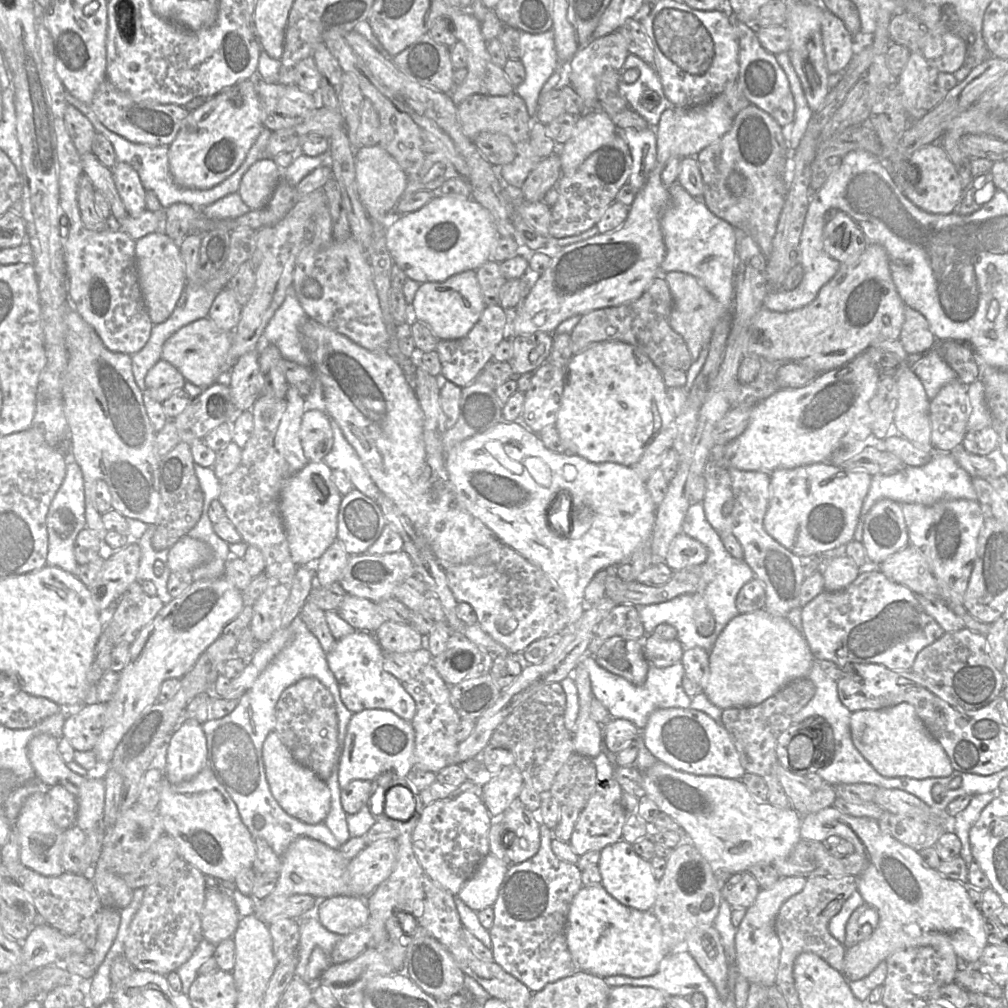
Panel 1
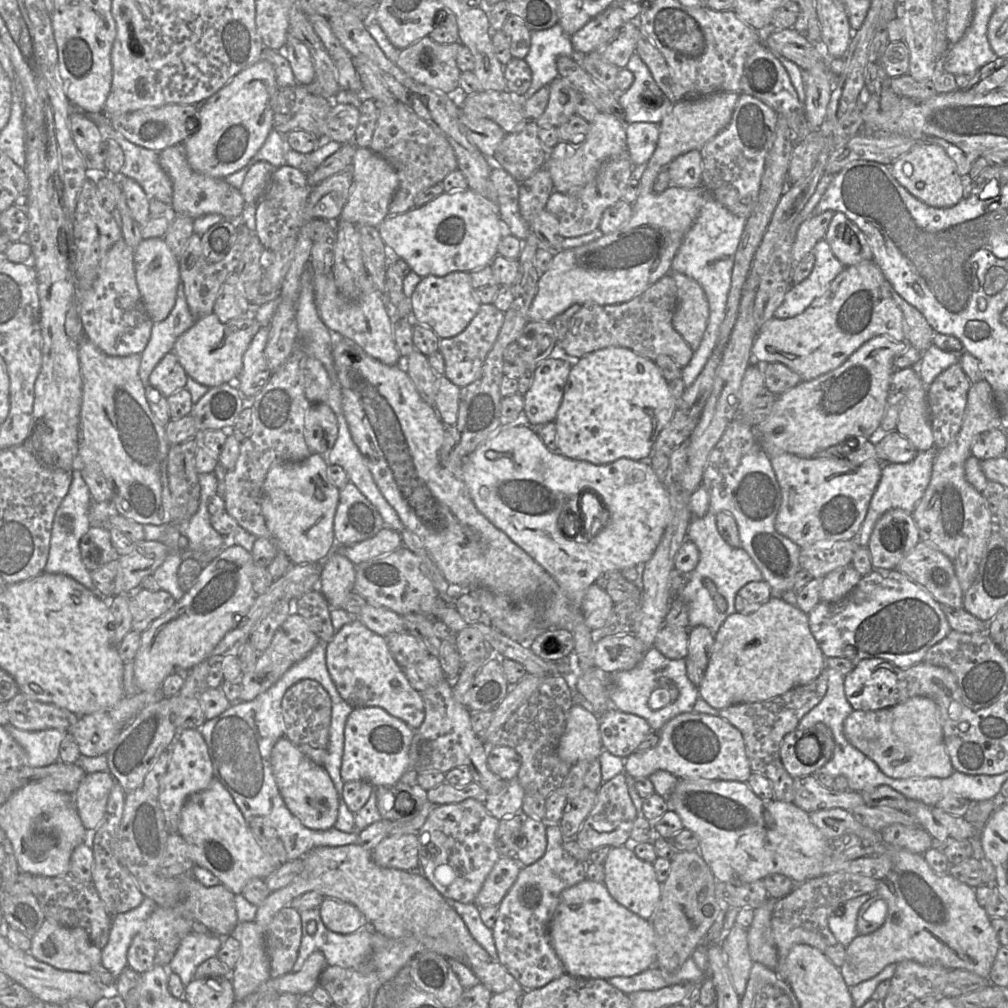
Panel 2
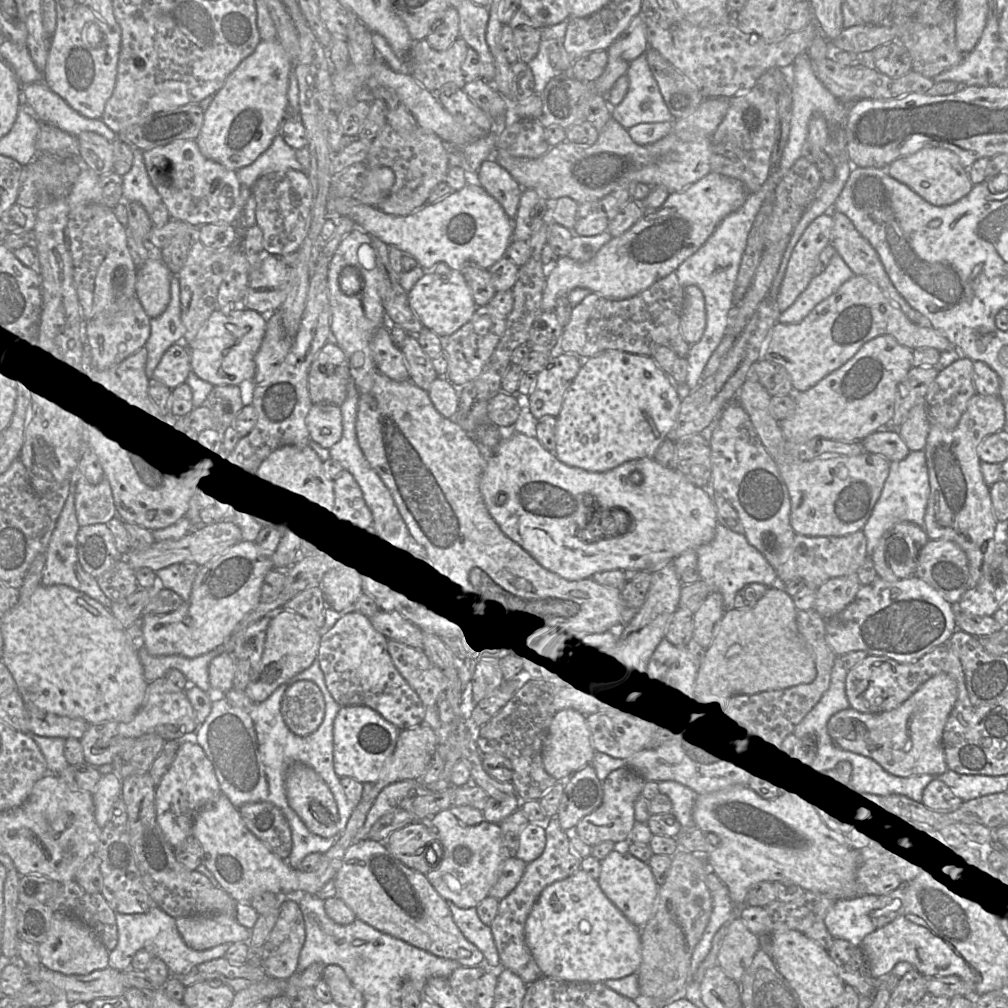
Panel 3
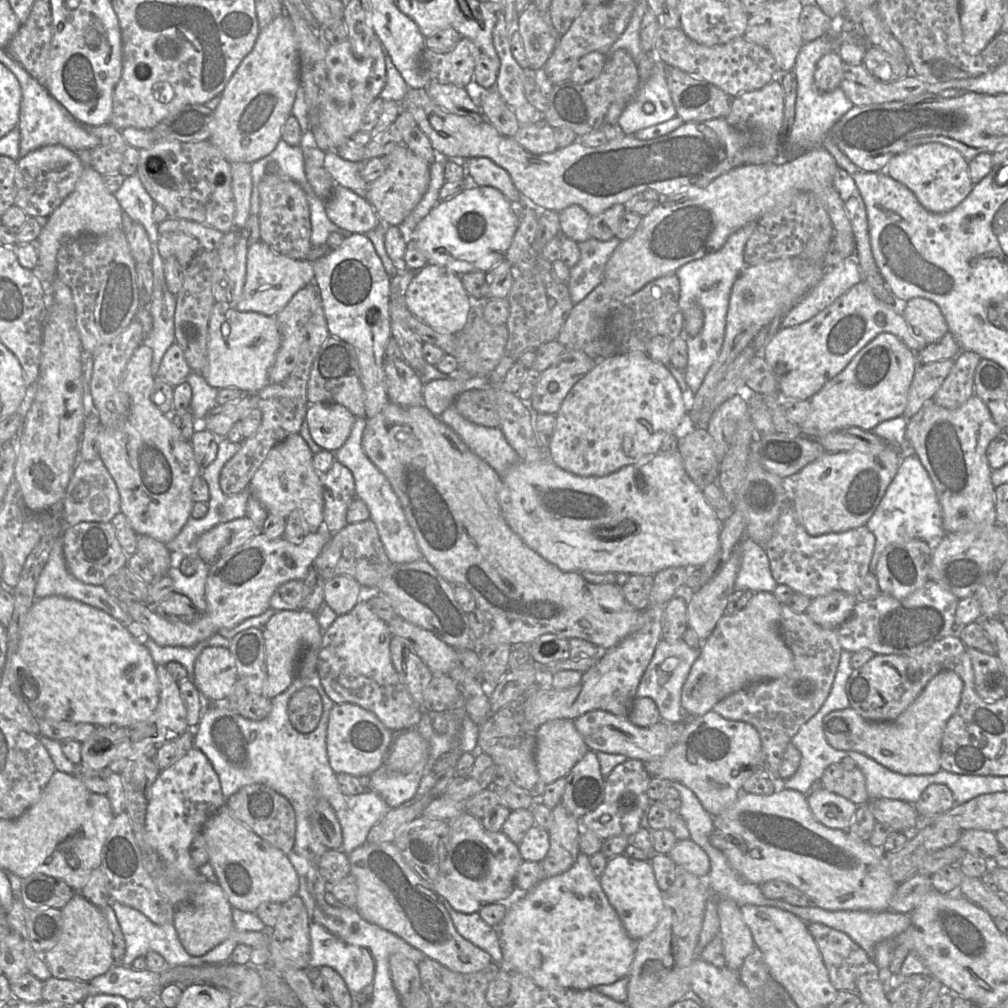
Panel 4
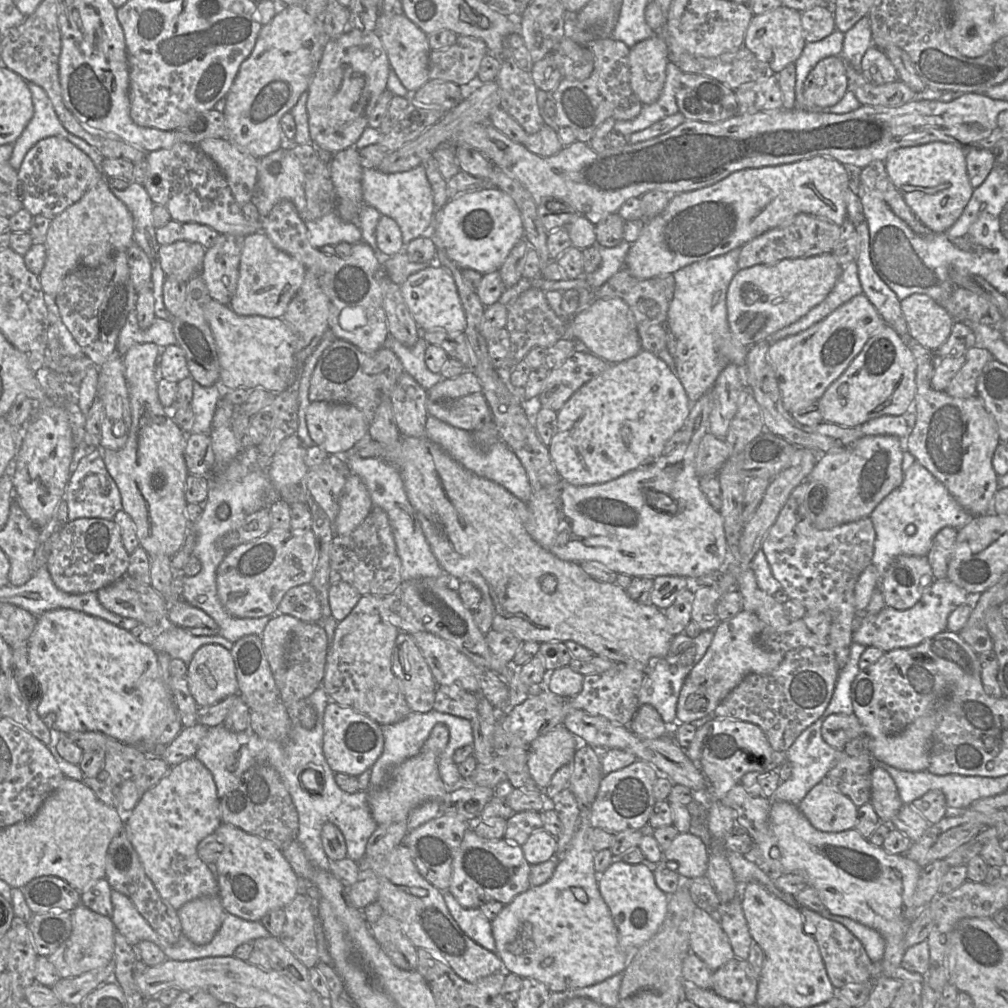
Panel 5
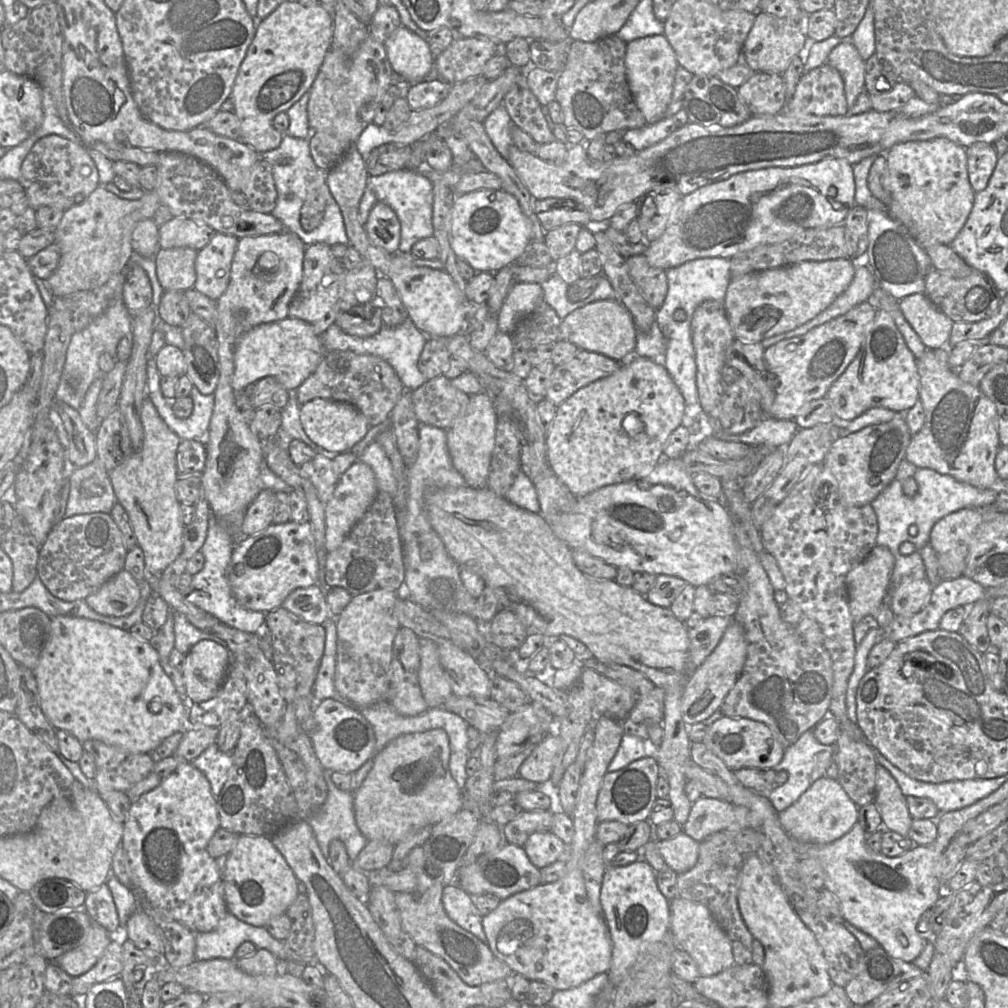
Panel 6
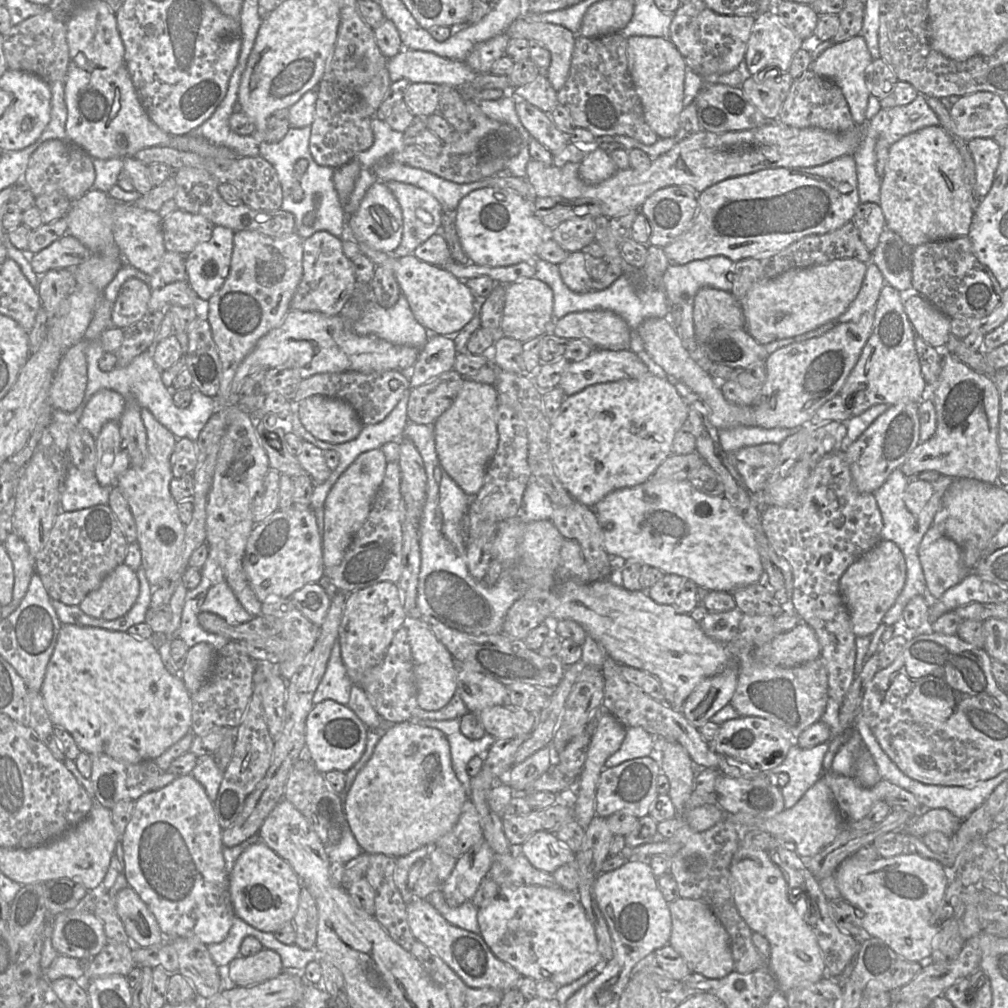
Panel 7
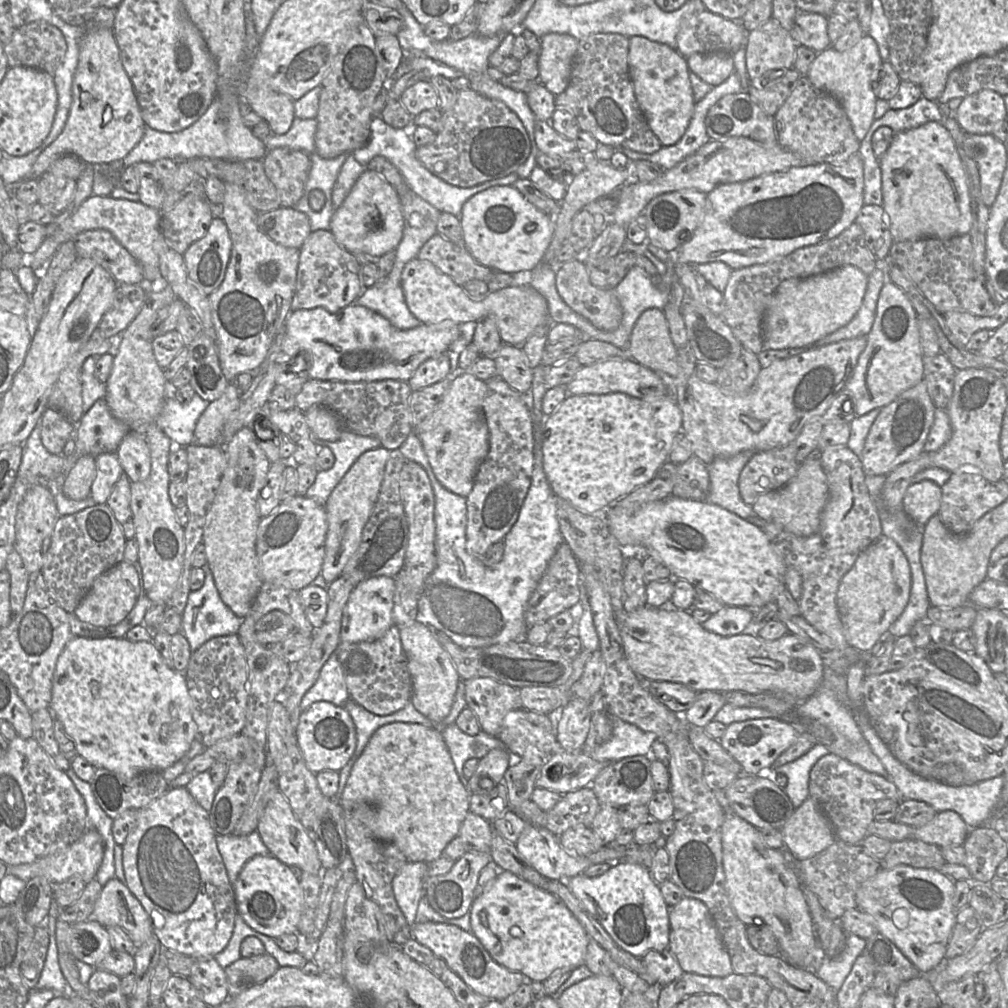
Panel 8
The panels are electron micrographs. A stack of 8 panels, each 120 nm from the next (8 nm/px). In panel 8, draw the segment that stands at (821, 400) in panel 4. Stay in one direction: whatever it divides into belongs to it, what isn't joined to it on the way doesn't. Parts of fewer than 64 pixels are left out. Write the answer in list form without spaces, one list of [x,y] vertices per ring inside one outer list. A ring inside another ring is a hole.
[[[893,282],[883,285],[877,303],[876,317],[867,336],[867,344],[846,384],[857,416],[883,408],[904,391],[924,378],[923,352],[918,327],[918,314],[906,294]]]

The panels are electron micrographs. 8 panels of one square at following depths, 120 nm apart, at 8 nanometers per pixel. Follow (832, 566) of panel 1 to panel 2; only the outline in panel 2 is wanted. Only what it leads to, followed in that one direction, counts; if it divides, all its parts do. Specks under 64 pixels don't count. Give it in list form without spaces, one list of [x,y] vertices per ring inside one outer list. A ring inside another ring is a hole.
[[[852,564],[828,573],[822,579],[820,600],[828,603],[839,602],[853,590],[860,579],[861,575]]]

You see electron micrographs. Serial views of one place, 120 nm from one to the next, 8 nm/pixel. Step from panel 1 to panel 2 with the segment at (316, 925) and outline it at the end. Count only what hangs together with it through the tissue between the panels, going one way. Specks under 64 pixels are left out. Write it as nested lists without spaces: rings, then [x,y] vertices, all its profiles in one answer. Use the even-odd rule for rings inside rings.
[[[319,908],[304,910],[299,913],[302,920],[302,940],[298,958],[293,966],[292,972],[299,972],[309,956],[315,951],[323,952],[329,966],[337,965],[345,968],[358,969],[367,963],[372,953],[374,935],[374,931],[370,927],[364,927],[351,934],[340,934],[332,932],[325,926]],[[310,921],[316,921],[317,923],[317,930],[312,935],[307,932],[307,926]]]

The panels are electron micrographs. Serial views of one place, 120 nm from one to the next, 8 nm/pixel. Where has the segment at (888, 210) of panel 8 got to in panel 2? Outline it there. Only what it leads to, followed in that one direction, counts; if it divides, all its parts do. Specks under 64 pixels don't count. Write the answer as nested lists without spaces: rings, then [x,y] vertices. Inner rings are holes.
[[[918,142],[908,153],[890,165],[890,171],[909,193],[932,207],[952,207],[966,196],[966,182],[958,173],[956,163],[943,147],[933,143]],[[907,163],[913,168],[911,176],[906,176],[903,172],[903,166]]]

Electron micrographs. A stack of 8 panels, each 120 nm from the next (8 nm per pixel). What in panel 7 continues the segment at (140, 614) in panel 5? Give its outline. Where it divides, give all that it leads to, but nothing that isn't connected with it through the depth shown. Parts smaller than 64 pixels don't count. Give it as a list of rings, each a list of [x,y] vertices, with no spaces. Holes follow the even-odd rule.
[[[125,564],[111,571],[101,585],[91,591],[78,605],[90,617],[107,621],[125,615],[139,595],[136,572]]]

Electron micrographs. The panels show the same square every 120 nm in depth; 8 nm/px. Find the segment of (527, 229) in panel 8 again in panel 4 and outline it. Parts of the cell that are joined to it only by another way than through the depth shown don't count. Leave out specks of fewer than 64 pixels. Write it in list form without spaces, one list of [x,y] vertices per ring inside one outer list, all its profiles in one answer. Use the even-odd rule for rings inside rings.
[[[476,185],[450,199],[439,201],[416,226],[411,239],[425,255],[428,264],[444,266],[459,276],[474,271],[487,273],[494,266],[505,261],[518,225],[519,216],[516,206],[499,190]]]

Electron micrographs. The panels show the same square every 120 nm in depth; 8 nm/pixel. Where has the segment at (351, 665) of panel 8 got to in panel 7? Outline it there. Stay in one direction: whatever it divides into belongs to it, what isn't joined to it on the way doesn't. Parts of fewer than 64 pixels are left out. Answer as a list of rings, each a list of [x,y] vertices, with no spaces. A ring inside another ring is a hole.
[[[405,626],[394,635],[383,660],[364,673],[360,687],[367,695],[376,712],[386,721],[407,722],[412,718],[412,711],[418,707],[417,688],[413,671],[413,659]]]

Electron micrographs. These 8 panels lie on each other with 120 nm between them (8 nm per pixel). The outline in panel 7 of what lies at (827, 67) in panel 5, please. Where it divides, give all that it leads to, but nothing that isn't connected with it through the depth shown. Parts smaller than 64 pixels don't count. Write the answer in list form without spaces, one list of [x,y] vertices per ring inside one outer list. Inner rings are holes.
[[[810,68],[793,80],[777,120],[794,128],[816,127],[834,133],[857,127],[842,90],[833,81],[817,75]]]

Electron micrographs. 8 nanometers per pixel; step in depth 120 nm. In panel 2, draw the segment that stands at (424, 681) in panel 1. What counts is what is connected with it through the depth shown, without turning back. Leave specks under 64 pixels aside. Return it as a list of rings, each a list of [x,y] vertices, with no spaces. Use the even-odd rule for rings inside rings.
[[[445,678],[419,693],[424,703],[425,718],[415,730],[418,747],[413,769],[418,773],[430,770],[446,773],[455,767],[467,766],[472,781],[479,784],[487,794],[500,792],[506,781],[488,768],[487,746],[471,727],[470,710],[454,698],[451,683]]]

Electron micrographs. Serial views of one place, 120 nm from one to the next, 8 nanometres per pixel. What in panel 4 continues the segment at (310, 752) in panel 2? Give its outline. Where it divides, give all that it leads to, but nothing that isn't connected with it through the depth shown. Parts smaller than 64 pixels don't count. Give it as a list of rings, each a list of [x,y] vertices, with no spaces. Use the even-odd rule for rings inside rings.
[[[304,687],[291,696],[287,710],[292,727],[301,734],[308,734],[317,728],[323,704],[316,689]]]

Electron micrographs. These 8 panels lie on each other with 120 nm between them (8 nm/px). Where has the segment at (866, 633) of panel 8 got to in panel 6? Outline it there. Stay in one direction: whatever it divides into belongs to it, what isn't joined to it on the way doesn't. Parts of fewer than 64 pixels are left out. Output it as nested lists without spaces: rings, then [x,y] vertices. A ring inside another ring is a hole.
[[[875,545],[866,559],[848,572],[845,584],[849,609],[854,623],[858,623],[867,616],[874,617],[886,601],[886,593],[894,565],[895,558],[890,550],[885,546]]]

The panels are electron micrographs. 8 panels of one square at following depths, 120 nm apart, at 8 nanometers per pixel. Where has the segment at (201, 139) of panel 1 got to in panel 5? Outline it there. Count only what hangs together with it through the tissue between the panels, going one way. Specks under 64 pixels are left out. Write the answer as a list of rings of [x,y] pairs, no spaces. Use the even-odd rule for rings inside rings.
[[[282,5],[278,13],[266,25],[263,25],[255,46],[246,60],[241,64],[238,74],[226,95],[224,108],[226,138],[241,151],[255,158],[262,158],[280,148],[283,136],[280,120],[285,113],[296,105],[300,95],[308,90],[310,82],[318,68],[323,54],[320,43],[320,26],[303,6]]]

